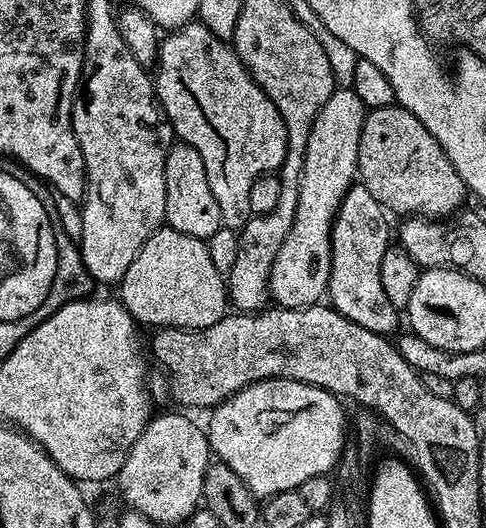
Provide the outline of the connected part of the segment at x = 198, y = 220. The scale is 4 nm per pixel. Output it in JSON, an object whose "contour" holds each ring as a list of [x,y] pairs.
{"contour":[[[171,144],[164,163],[164,179],[166,180],[165,224],[169,228],[203,239],[210,239],[217,229],[223,228],[220,203],[216,203],[216,195],[212,195],[212,187],[208,187],[208,171],[204,171],[204,159],[200,159],[200,155],[191,145]]]}

